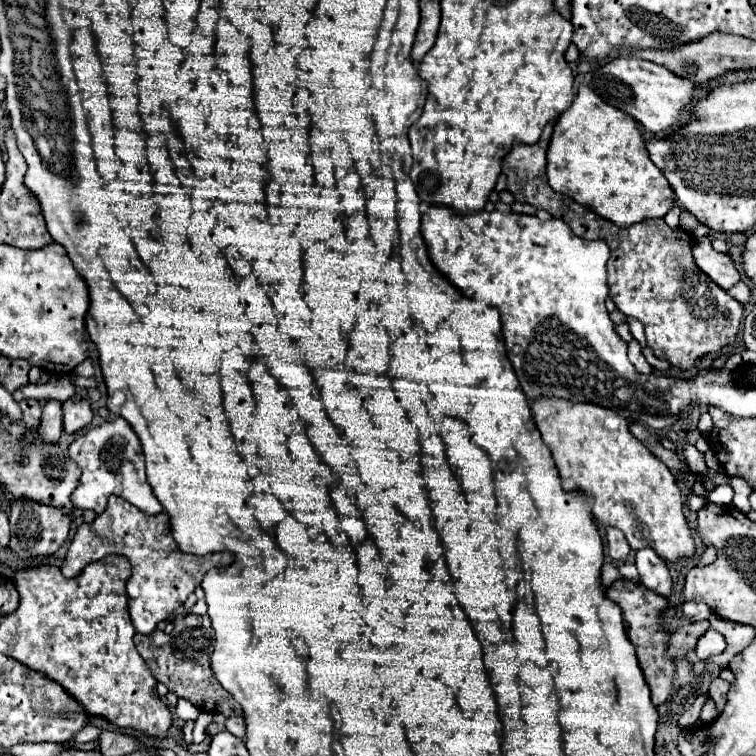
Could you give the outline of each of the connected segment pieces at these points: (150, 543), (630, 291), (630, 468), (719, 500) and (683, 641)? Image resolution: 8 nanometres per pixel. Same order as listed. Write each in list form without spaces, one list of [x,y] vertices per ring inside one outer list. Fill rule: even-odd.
[[[119,496],[109,498],[107,510],[99,514],[95,522],[79,526],[67,550],[61,572],[65,578],[79,576],[87,564],[99,562],[111,554],[125,556],[133,568],[133,576],[127,582],[127,594],[131,620],[139,634],[151,634],[161,620],[167,620],[169,614],[179,608],[187,600],[187,596],[201,584],[205,572],[209,572],[211,568],[227,568],[235,562],[235,556],[229,552],[207,556],[183,554],[171,536],[169,516],[165,512],[147,516]]]
[[[549,122],[545,126],[537,144],[515,144],[509,156],[505,156],[503,172],[507,168],[507,190],[515,200],[547,210],[553,218],[561,218],[579,238],[607,242],[611,250],[607,262],[609,296],[619,312],[643,322],[647,346],[657,358],[667,360],[679,370],[689,370],[699,358],[733,344],[739,332],[743,304],[697,270],[691,256],[691,234],[683,228],[669,228],[663,218],[649,218],[631,228],[619,228],[569,196],[551,190],[545,166],[553,124]]]
[[[559,398],[533,402],[531,410],[559,468],[563,488],[591,496],[591,514],[599,524],[619,528],[631,550],[653,548],[665,562],[679,562],[695,554],[683,514],[683,496],[671,470],[629,432],[623,416],[595,404],[571,404]]]
[[[729,484],[717,486],[717,488],[707,496],[709,504],[717,504],[717,506],[727,506],[727,504],[731,504],[731,498],[733,498],[733,490],[731,490]]]
[[[701,620],[701,622],[695,622],[695,624],[685,624],[681,626],[677,632],[671,634],[671,644],[669,644],[669,654],[673,658],[679,658],[679,656],[687,656],[697,640],[701,638],[701,634],[705,634],[709,630],[709,620]]]

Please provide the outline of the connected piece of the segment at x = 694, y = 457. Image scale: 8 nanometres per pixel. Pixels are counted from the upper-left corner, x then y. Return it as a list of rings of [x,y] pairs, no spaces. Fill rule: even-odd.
[[[693,446],[693,448],[685,448],[683,452],[685,452],[685,462],[687,462],[687,466],[689,466],[695,474],[703,474],[703,472],[707,470],[705,460],[703,460],[703,454],[701,454],[695,446]]]

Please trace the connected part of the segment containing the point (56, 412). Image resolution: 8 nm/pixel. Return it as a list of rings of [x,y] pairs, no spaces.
[[[47,400],[43,404],[43,418],[39,426],[39,436],[43,442],[55,442],[59,440],[63,432],[63,412],[61,412],[61,402],[57,400]]]

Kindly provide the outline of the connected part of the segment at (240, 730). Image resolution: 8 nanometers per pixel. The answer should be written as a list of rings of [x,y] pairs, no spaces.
[[[231,716],[225,720],[225,730],[237,738],[245,738],[245,720],[241,716]]]

